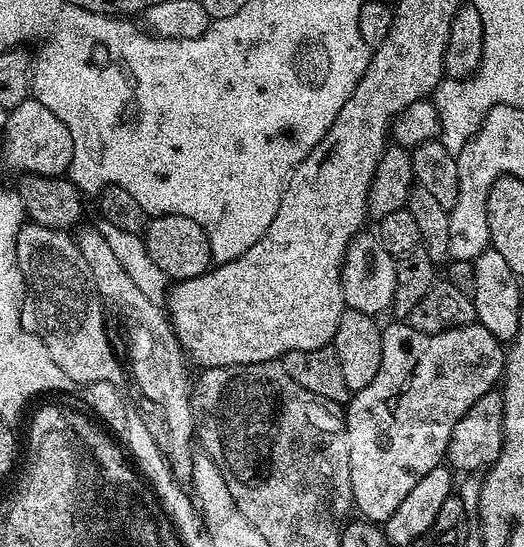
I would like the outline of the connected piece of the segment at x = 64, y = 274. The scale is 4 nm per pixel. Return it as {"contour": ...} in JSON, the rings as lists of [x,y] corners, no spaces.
{"contour":[[[22,223],[17,231],[17,265],[25,279],[21,325],[47,346],[66,381],[73,383],[74,380],[80,386],[95,382],[120,385],[123,364],[113,353],[113,344],[105,329],[107,312],[97,294],[91,270],[87,270],[87,262],[83,254],[79,254],[76,239],[60,228]]]}

